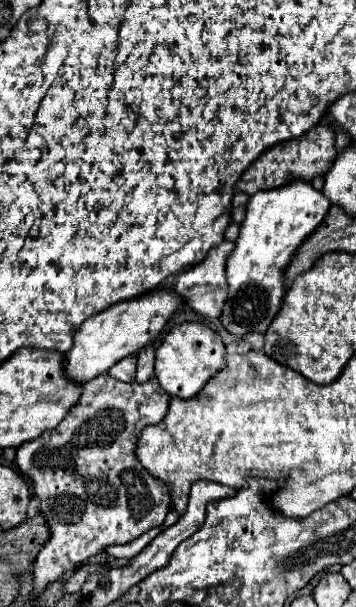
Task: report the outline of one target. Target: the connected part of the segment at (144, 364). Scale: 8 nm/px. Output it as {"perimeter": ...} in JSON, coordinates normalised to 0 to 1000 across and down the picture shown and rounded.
{"perimeter":[[[404,570],[388,580],[388,613],[382,613],[382,629],[410,629],[433,619],[433,573]]]}

